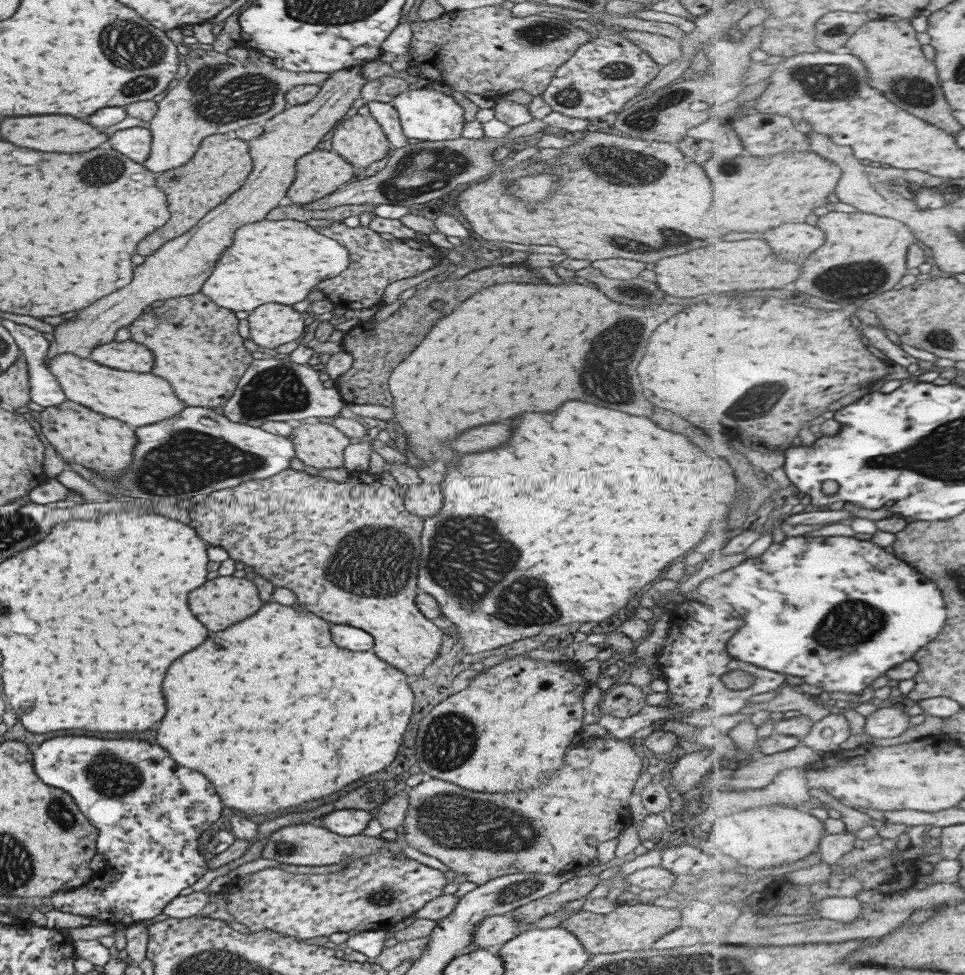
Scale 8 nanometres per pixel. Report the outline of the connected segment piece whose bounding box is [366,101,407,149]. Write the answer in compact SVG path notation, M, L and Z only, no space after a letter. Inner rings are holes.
M367 101L366 104L371 118L380 125L383 134L387 137L389 146L396 149L407 145L407 138L403 136L397 111L393 105L377 101Z

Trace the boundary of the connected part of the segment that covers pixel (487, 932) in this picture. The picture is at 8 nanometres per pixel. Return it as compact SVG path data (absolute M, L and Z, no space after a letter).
M509 913L499 916L487 916L477 922L473 936L473 946L481 949L493 949L511 940L520 933L534 929L535 925L527 921L517 921Z

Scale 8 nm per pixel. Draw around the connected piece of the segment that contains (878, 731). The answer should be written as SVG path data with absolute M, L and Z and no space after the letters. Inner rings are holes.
M897 704L877 709L865 721L865 731L875 738L897 738L909 726L909 716Z

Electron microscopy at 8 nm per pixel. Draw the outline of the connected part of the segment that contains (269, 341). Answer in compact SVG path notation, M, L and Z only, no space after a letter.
M267 303L249 311L249 339L258 348L275 349L303 336L308 318L291 306Z

